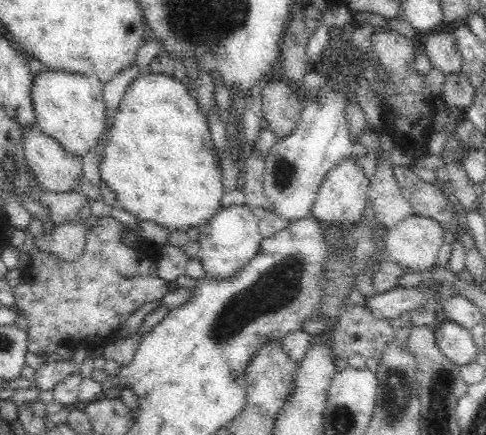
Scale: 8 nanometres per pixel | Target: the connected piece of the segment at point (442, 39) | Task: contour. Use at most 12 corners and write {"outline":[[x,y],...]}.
{"outline":[[436,29],[420,38],[430,66],[462,72],[453,33]]}

